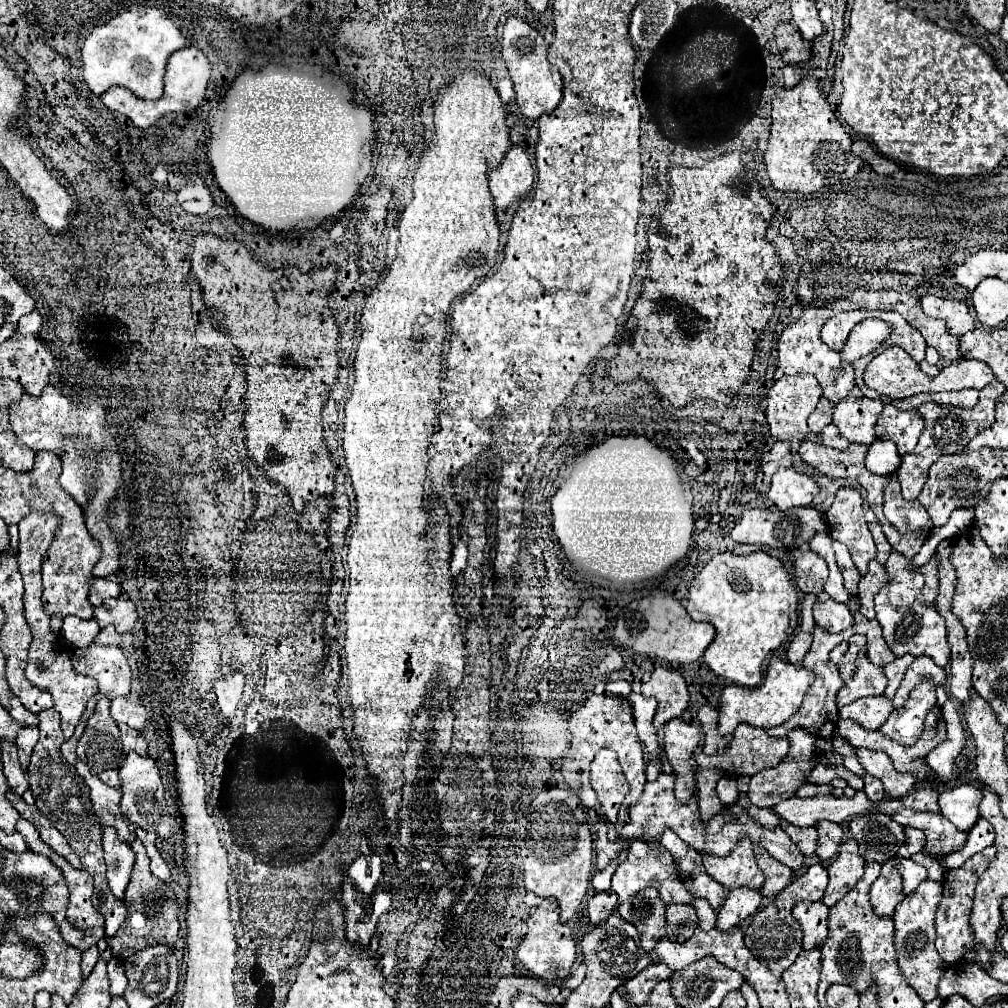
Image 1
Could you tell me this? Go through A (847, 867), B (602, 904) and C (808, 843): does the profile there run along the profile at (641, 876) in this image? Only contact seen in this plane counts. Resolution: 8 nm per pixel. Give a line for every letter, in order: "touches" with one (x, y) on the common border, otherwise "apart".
A: apart
B: touches (616, 895)
C: apart

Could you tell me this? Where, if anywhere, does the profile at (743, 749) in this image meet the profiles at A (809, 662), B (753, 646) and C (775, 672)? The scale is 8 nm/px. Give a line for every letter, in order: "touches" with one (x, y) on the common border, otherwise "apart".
A: touches (774, 737)
B: apart
C: touches (750, 725)

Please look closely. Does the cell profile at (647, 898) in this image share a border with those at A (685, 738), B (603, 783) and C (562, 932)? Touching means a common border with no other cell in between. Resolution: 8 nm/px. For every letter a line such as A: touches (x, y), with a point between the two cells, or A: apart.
A: apart
B: apart
C: apart

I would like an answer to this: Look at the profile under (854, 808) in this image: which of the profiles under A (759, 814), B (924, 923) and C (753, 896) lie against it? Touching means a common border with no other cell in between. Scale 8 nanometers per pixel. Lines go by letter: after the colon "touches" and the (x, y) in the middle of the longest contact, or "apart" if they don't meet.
A: touches (776, 813)
B: apart
C: apart

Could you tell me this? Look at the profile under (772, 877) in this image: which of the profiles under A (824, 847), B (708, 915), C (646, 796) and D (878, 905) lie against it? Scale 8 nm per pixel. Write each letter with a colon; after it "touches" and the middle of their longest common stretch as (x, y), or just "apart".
A: apart
B: apart
C: touches (776, 858)
D: apart

